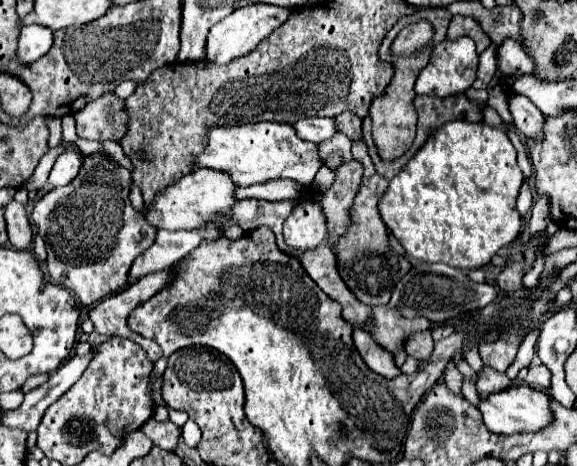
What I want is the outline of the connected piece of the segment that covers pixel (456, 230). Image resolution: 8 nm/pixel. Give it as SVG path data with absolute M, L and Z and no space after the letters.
M454 120L442 128L414 154L414 158L396 174L380 198L380 216L398 238L406 254L420 262L444 262L460 270L486 266L496 252L514 242L522 228L522 218L516 210L516 198L524 174L516 164L516 150L510 138L488 124L468 124Z

